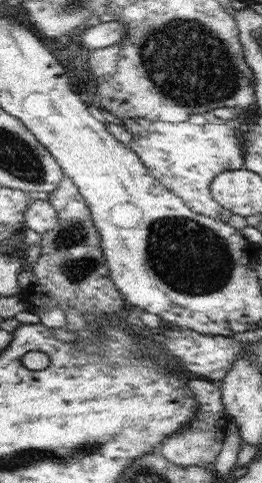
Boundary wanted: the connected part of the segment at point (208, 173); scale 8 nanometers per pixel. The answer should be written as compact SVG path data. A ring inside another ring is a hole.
M125 118L124 128L131 132L131 147L143 165L169 191L179 195L191 211L213 219L228 221L232 215L211 194L211 182L215 175L225 170L242 170L245 163L245 145L241 137L241 125L235 119L222 124L204 125L185 122L150 121L145 118Z

